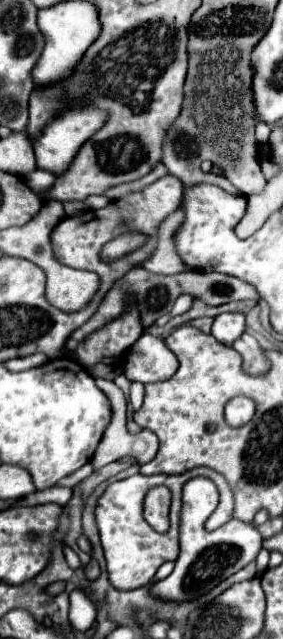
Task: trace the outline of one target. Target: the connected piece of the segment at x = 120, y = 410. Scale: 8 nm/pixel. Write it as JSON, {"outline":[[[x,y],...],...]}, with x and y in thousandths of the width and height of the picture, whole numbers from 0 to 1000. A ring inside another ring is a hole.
{"outline":[[[343,592],[336,599],[360,609],[382,624],[396,628],[396,659],[360,681],[360,690],[339,703],[339,712],[325,718],[332,734],[353,734],[396,721],[417,721],[424,715],[473,715],[491,726],[534,721],[558,706],[558,687],[551,681],[519,671],[502,671],[484,679],[445,674],[445,621],[396,596]]]}

